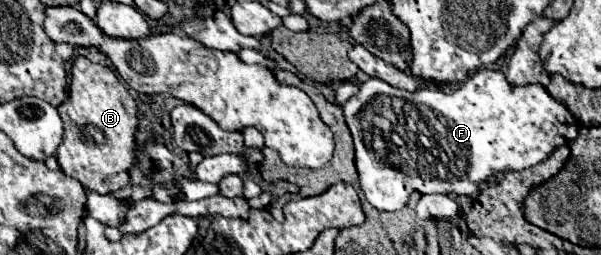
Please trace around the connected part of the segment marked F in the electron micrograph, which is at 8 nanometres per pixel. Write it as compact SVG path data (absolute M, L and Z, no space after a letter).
M480 67L462 85L450 89L450 93L448 91L442 91L442 89L418 89L414 93L408 93L404 89L398 89L398 87L388 85L382 79L368 79L368 81L362 81L358 95L350 97L342 109L344 109L346 123L348 123L348 127L352 131L352 137L354 137L356 169L358 169L360 187L364 191L368 203L372 207L376 207L378 211L400 211L408 203L412 191L418 191L418 193L444 193L444 195L472 195L482 181L486 181L490 175L494 175L498 171L522 171L526 167L534 167L536 163L544 161L546 157L550 157L550 153L556 147L574 141L578 137L578 129L580 129L580 123L570 113L570 109L564 107L560 101L556 101L546 91L544 85L540 85L540 83L530 83L530 85L522 85L522 87L520 85L510 85L500 69L486 69L486 67Z

